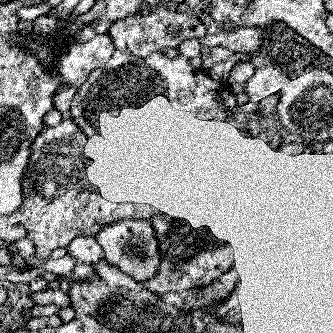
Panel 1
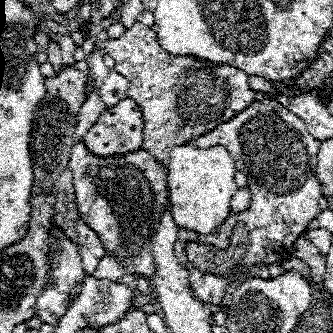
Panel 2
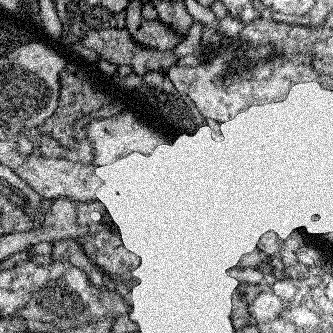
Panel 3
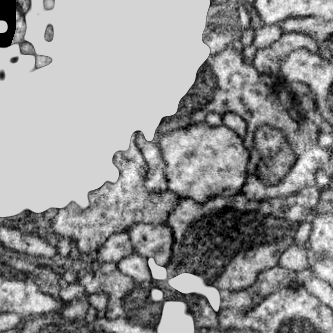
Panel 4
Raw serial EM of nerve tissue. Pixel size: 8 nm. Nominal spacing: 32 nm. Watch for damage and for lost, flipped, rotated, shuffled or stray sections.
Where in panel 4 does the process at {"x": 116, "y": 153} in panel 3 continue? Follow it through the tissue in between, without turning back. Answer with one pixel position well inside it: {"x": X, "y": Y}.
{"x": 202, "y": 162}

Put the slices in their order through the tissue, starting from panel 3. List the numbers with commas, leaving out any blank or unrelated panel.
3, 1, 2, 4

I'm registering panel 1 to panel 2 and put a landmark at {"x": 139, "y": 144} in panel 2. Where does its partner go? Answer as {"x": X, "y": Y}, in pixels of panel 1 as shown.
{"x": 142, "y": 223}

